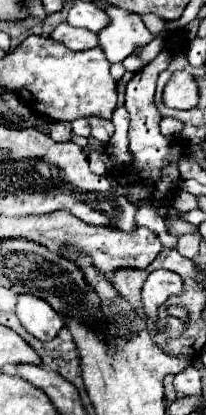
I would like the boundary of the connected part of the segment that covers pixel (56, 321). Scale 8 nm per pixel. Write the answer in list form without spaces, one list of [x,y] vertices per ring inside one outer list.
[[[28,294],[18,296],[16,316],[20,318],[26,332],[36,336],[38,340],[56,338],[64,326],[62,316],[56,310],[52,310],[52,306],[48,306],[44,300],[40,300],[36,296],[28,296]]]

